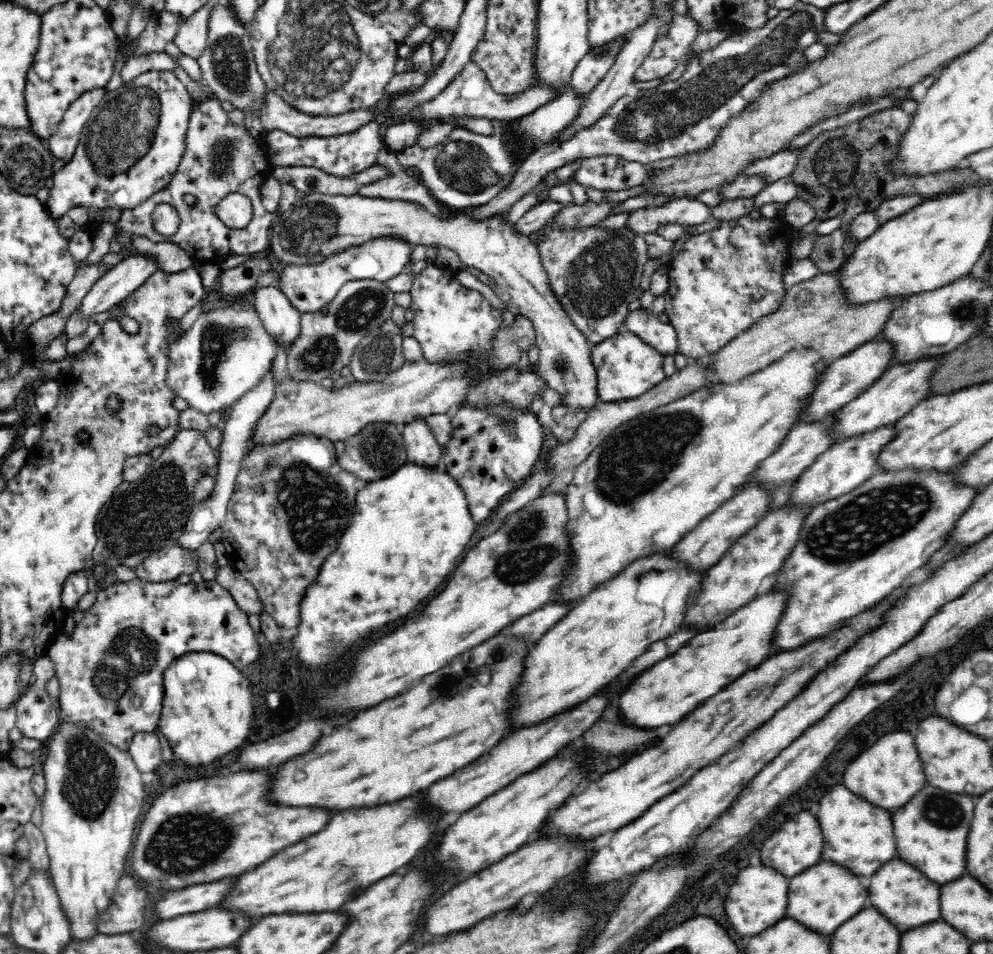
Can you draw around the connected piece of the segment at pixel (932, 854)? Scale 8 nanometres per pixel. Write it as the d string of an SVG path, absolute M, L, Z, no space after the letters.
M922 788L906 806L894 814L894 836L898 858L914 864L928 880L946 884L958 880L966 870L966 842L972 822L974 800L942 792L938 788Z

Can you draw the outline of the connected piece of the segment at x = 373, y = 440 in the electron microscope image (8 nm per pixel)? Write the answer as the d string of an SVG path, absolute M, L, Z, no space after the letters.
M386 422L368 424L361 428L358 434L347 438L344 443L344 451L336 461L346 472L356 474L360 480L364 480L364 483L388 476L408 461L401 426L395 424Z

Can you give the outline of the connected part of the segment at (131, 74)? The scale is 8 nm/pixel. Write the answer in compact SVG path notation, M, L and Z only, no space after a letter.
M165 52L140 53L126 60L120 75L122 82L127 83L144 72L152 70L171 71L174 67L177 67L175 60Z

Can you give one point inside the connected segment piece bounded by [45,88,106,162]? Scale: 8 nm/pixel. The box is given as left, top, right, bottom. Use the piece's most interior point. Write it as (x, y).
(63, 142)

